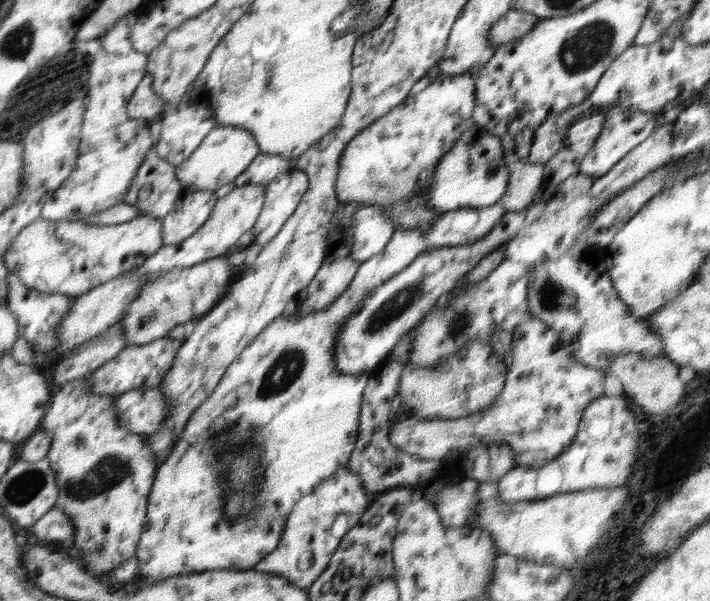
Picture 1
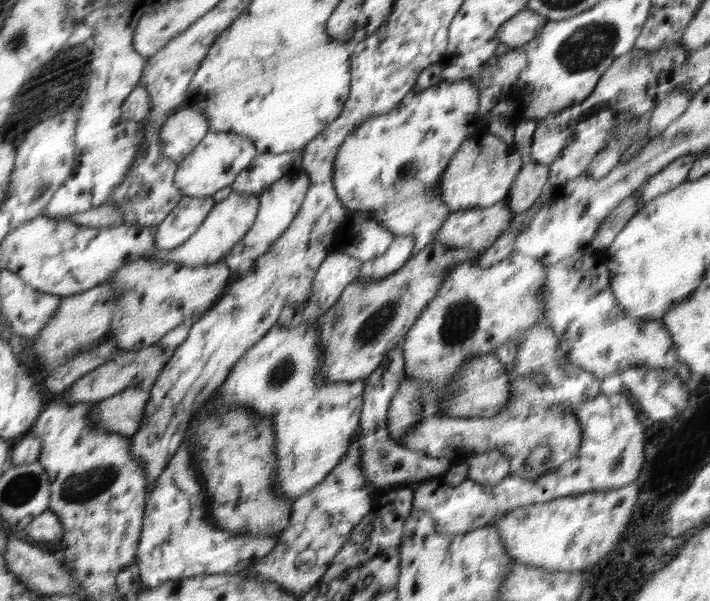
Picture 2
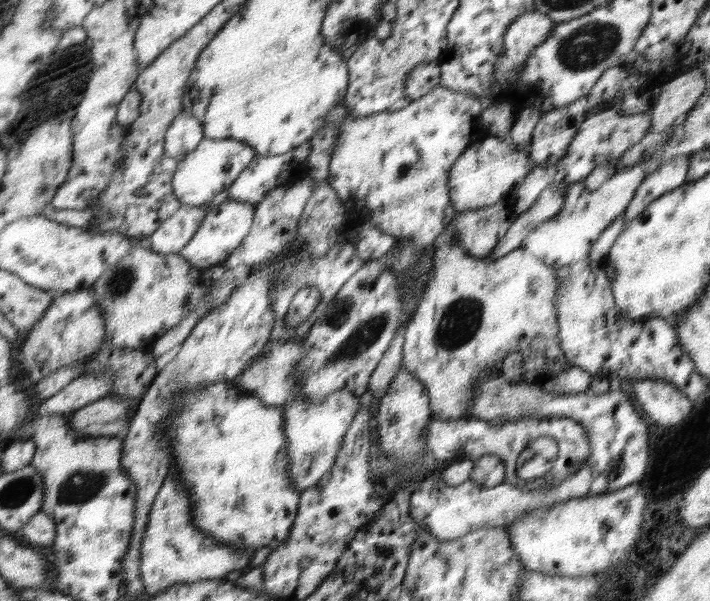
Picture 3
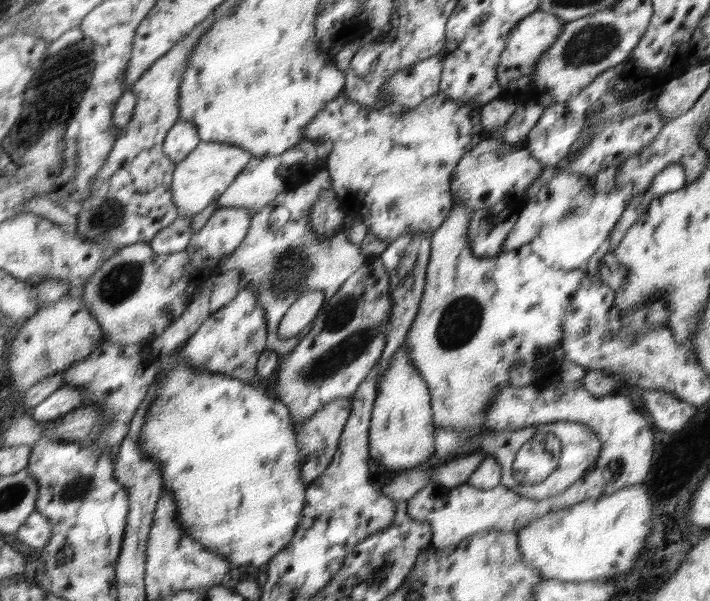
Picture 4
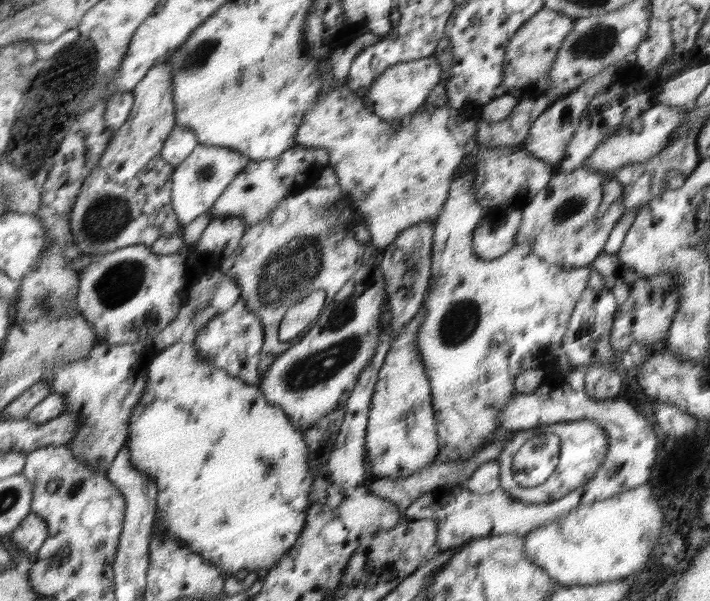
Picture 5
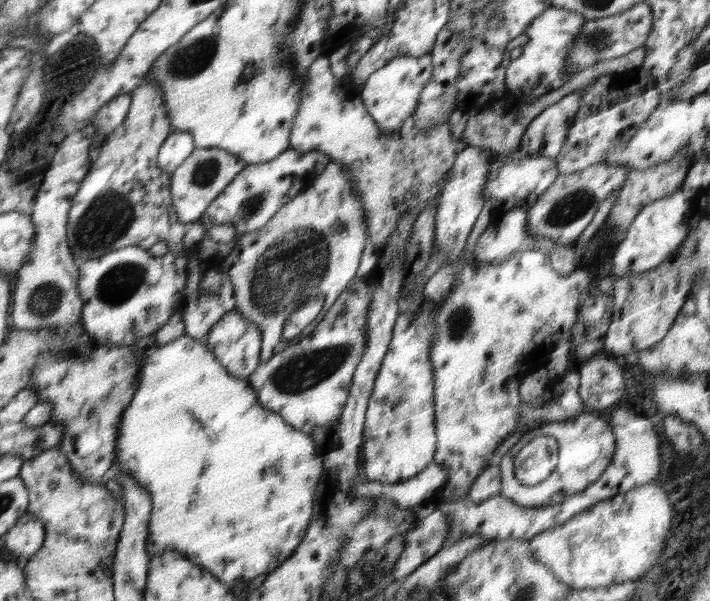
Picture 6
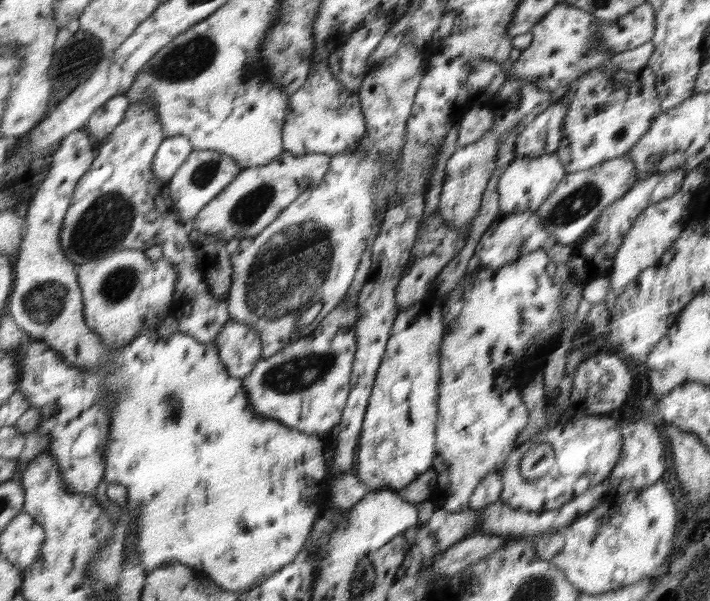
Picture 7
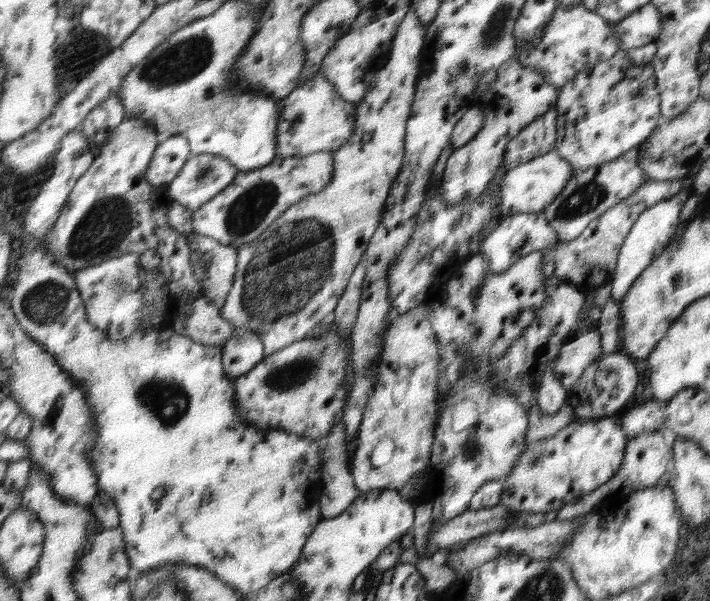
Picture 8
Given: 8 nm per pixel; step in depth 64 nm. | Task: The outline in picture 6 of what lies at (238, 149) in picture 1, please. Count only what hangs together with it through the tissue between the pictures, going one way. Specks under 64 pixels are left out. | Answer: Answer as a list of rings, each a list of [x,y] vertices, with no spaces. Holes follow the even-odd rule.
[[[195,148],[172,173],[172,202],[181,223],[192,224],[206,212],[208,206],[224,193],[236,176],[247,168],[239,156],[218,148]]]

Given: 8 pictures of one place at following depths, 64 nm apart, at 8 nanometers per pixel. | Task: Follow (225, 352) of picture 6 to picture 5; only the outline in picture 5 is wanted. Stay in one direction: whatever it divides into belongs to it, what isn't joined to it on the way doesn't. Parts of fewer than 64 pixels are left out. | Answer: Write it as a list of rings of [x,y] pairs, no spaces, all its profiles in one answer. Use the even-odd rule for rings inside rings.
[[[239,299],[228,310],[214,315],[204,329],[192,338],[198,356],[212,362],[212,366],[226,370],[234,378],[243,379],[244,382],[258,387],[262,382],[262,375],[258,373],[258,364],[263,352],[263,343],[266,334],[263,323],[258,315],[246,307],[246,301]]]

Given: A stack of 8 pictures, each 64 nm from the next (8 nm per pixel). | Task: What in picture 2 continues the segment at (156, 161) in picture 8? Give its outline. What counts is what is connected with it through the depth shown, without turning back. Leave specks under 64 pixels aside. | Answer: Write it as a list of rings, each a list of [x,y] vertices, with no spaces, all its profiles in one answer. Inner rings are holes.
[[[181,107],[159,130],[160,153],[176,163],[182,162],[206,137],[209,129],[205,112],[198,108]]]

